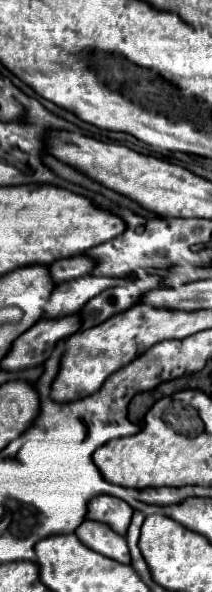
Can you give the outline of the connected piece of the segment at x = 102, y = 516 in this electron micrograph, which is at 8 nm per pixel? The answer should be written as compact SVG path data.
M99 495L99 497L95 497L95 501L89 503L87 519L107 523L115 533L125 535L127 527L131 523L131 515L133 515L133 509L119 497Z

